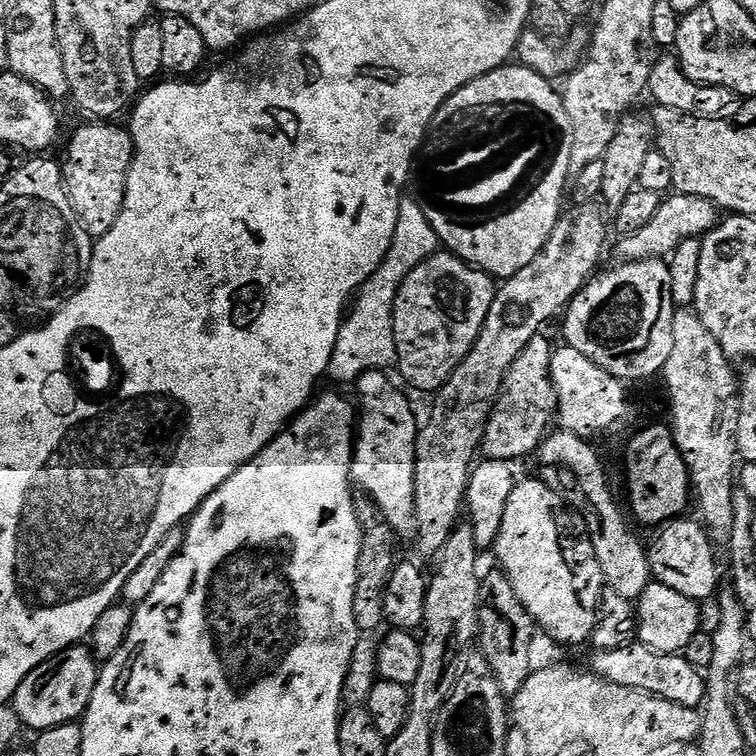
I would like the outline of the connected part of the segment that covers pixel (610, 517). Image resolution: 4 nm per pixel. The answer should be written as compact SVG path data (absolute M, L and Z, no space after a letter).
M567 430L559 431L545 435L544 442L538 449L540 464L544 467L542 479L571 503L573 500L578 511L588 515L588 528L592 531L590 544L594 549L594 559L602 566L607 591L622 594L622 598L635 602L646 590L646 586L653 583L648 548L628 529L628 524L608 489L608 480L604 477L599 454L584 441L587 439L583 435Z

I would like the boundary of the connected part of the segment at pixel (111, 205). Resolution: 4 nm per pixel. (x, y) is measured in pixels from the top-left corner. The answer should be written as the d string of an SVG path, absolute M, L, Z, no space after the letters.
M88 122L72 136L68 161L63 161L64 188L78 222L93 238L105 236L122 210L126 178L132 165L132 134L127 127L115 128L112 122Z

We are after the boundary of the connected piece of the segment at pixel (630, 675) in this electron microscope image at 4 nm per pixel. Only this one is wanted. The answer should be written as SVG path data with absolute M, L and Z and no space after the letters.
M633 642L618 650L596 652L593 655L591 671L603 680L614 682L618 686L626 686L630 690L649 692L651 696L661 696L670 702L678 702L678 706L699 709L706 695L706 680L701 669L690 666L683 654L671 652L662 654L650 650L645 644Z

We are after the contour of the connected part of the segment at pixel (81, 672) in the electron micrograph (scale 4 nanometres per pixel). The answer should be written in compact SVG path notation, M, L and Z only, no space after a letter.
M73 646L50 657L24 679L22 686L18 686L14 707L21 725L42 733L47 728L79 721L88 708L97 679L98 661L91 647Z

